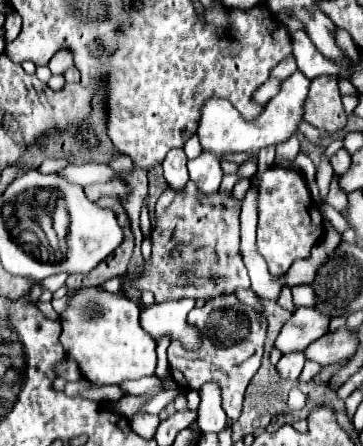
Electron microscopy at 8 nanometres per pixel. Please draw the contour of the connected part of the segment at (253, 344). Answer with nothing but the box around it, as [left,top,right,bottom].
[169,295,267,421]

